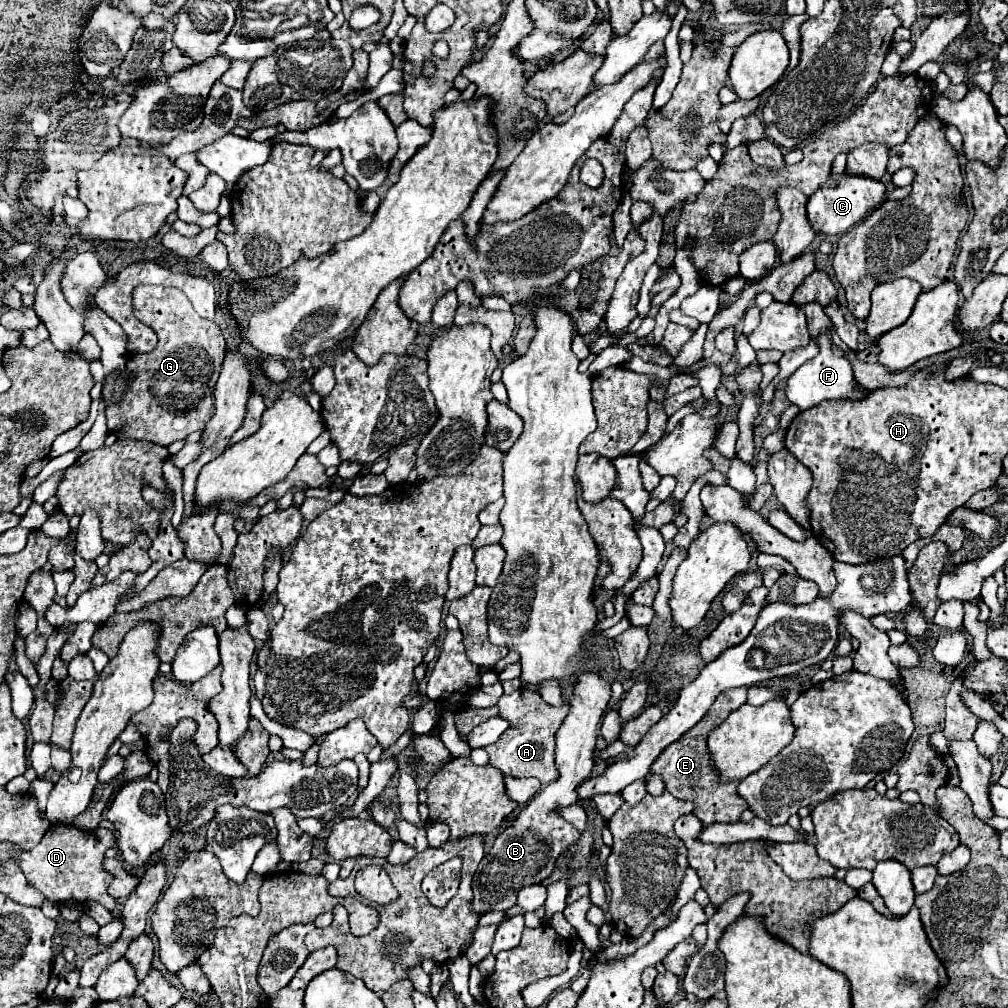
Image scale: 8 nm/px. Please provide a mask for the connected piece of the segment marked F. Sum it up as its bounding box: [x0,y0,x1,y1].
[787,334,869,410]

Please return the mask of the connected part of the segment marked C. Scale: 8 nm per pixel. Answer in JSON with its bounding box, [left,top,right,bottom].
[807,176,887,236]

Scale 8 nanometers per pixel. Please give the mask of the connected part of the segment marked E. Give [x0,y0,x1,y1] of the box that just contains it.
[651,688,747,826]

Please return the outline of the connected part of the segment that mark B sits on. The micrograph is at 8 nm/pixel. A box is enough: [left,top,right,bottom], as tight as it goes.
[471,676,611,916]

